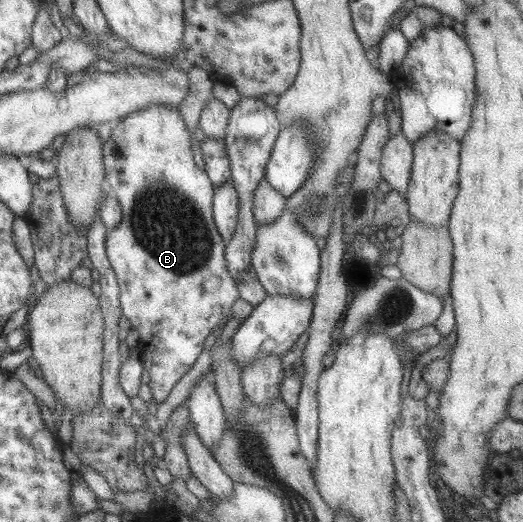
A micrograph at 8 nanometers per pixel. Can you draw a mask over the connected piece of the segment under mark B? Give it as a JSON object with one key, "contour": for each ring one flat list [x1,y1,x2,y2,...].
{"contour":[[151,105,140,111,133,111,126,117,112,124,111,135,108,140,102,144,102,157,105,167,105,188,112,192,121,207,121,222,113,230,108,231,104,240,104,249,108,263,112,272,116,275,116,282,119,291,119,304,121,315,124,315,136,330,139,337,139,343,136,345,141,355,143,368,149,373,149,382,147,385,151,389,152,399,160,403,168,397,168,392,174,384,192,367,196,357,202,351,204,339,222,323,227,322,233,317,232,304,239,298,239,291,232,278,224,266,225,255,222,245,223,239,220,237,215,223,213,222,211,201,213,198,213,185,208,179,205,171,198,169,196,163,192,160,190,149,190,134,186,132,186,126,182,122,182,116,179,114,176,105]]}

